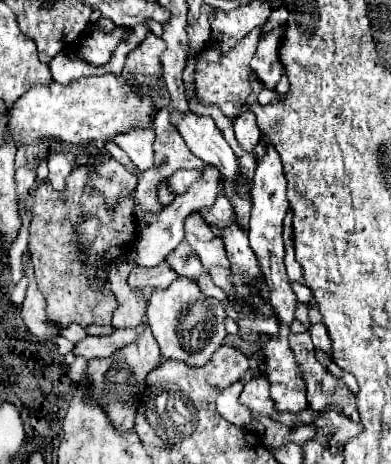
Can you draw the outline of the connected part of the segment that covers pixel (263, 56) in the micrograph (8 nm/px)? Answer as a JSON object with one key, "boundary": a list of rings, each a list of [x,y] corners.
{"boundary":[[[276,28],[274,32],[266,34],[264,38],[260,38],[258,50],[250,62],[250,70],[256,74],[258,82],[266,88],[266,90],[274,90],[274,86],[278,84],[284,68],[278,60],[278,46],[282,42],[282,32],[284,28]]]}

